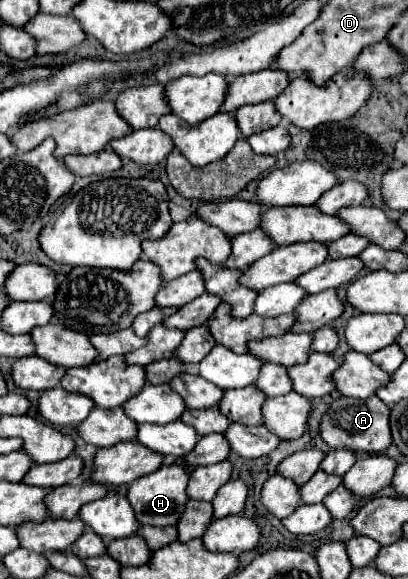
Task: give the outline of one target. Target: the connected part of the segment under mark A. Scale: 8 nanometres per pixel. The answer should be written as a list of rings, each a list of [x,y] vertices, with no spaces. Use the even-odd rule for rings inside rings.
[[[376,395],[368,399],[340,397],[330,405],[326,415],[322,417],[322,423],[320,423],[322,439],[332,449],[350,449],[350,451],[360,451],[360,453],[384,453],[392,445],[388,415],[390,415],[390,405],[382,403],[380,397]]]

